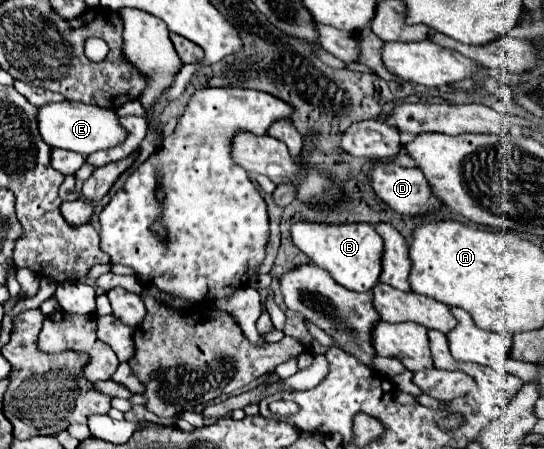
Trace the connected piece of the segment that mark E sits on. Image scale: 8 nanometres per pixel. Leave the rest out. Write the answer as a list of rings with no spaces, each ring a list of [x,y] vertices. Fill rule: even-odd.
[[[64,100],[58,104],[46,104],[46,106],[38,108],[38,128],[40,128],[42,138],[50,146],[80,152],[84,156],[88,156],[96,150],[118,146],[118,144],[122,144],[122,140],[126,140],[126,130],[122,128],[120,118],[114,110],[88,106],[88,104],[80,104],[80,102],[70,102],[70,100]]]

